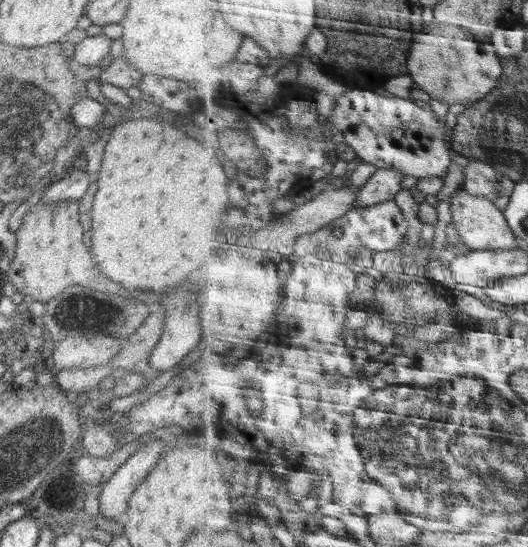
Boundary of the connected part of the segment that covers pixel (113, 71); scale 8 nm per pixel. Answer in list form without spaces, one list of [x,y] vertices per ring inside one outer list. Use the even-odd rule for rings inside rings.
[[[120,39],[113,40],[109,55],[112,56],[110,67],[104,68],[99,76],[100,81],[111,83],[126,91],[129,87],[136,86],[143,74],[129,65],[123,58],[123,43]]]

